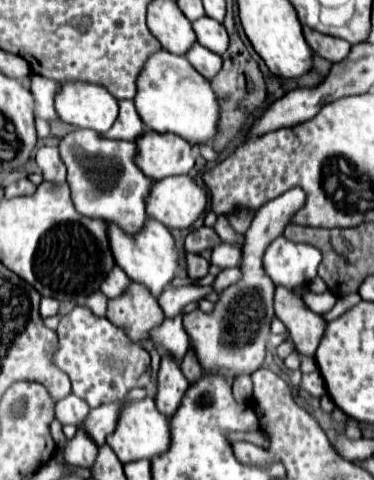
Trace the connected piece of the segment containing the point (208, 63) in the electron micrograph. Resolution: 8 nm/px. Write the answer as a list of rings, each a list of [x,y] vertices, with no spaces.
[[[199,44],[191,46],[191,54],[187,54],[187,60],[207,80],[213,80],[221,72],[221,66],[223,66],[221,56],[217,56],[215,52],[209,52],[207,48],[203,48]]]

